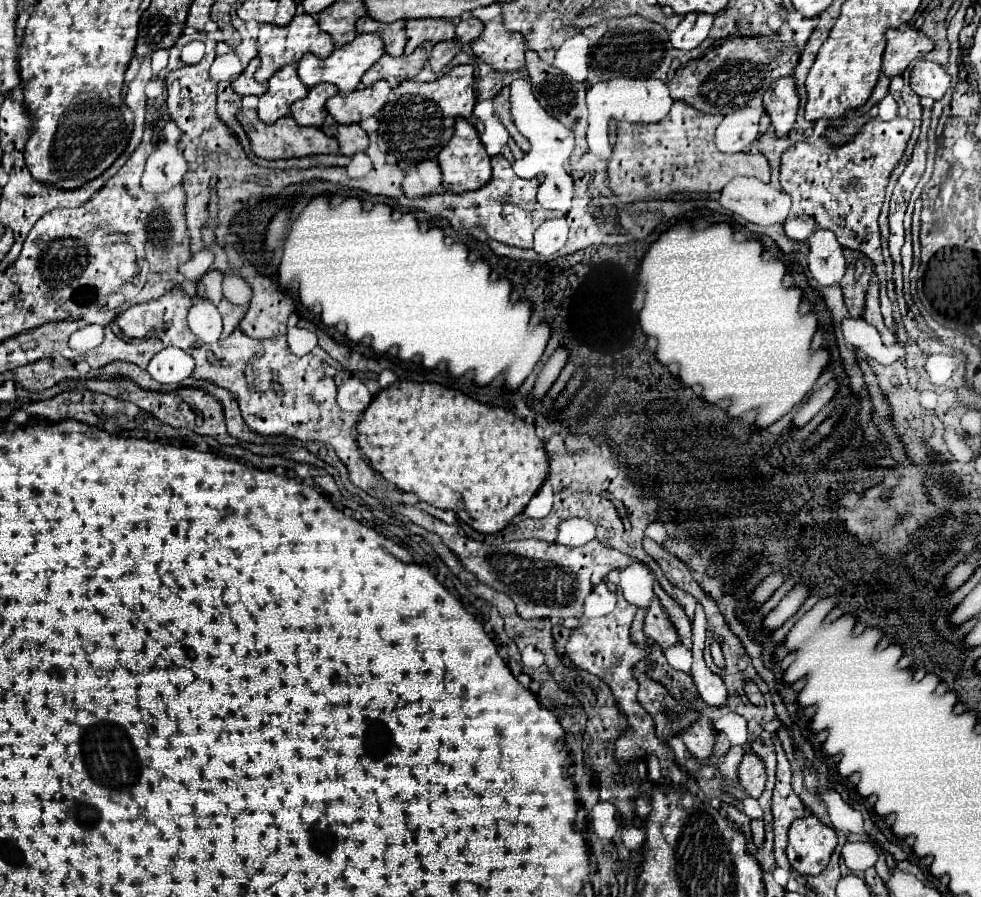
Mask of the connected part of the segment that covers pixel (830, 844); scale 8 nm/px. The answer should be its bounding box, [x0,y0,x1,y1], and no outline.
[786,814,838,874]

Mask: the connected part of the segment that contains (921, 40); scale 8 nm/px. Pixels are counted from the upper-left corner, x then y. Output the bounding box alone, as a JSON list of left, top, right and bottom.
[882,28,934,78]

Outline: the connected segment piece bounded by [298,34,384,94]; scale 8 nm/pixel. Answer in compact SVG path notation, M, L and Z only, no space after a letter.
M358 34L354 42L350 44L344 44L340 48L336 48L332 52L332 56L328 58L318 58L314 54L308 54L304 56L300 62L298 62L298 76L300 80L304 82L304 86L312 88L320 82L330 82L330 84L336 84L338 90L342 90L342 94L350 94L356 90L356 86L360 84L360 78L362 74L384 54L384 42L380 40L380 36L374 36L374 34Z

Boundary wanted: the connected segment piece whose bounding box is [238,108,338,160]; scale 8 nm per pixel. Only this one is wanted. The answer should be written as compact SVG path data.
M240 108L238 110L238 120L240 120L240 124L244 126L244 130L250 138L252 152L260 158L278 160L278 158L294 158L294 156L310 156L310 154L336 154L338 152L338 140L336 138L326 136L320 128L298 126L292 116L284 116L278 122L268 126L258 118L256 110Z

